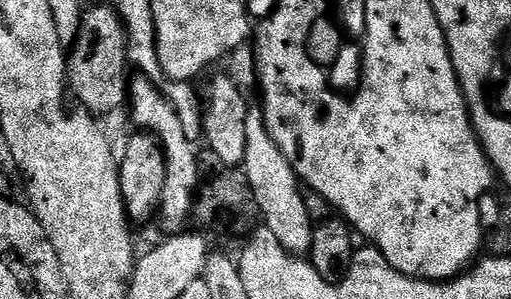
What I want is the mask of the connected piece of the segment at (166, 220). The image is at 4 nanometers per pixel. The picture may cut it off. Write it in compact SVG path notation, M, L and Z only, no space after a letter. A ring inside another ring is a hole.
M136 77L136 80L131 80L130 83L130 107L132 103L132 119L137 123L141 132L147 133L155 137L160 148L164 151L164 160L168 166L168 176L166 177L166 185L162 189L162 197L158 208L158 220L165 227L165 232L180 233L185 230L184 227L188 223L188 218L193 218L194 215L194 200L198 194L198 188L202 183L202 175L200 179L200 163L196 160L197 144L194 144L186 137L186 129L182 129L182 121L178 117L178 113L174 109L174 105L170 105L170 101L163 93L163 90L158 86L155 87L153 80L148 77Z

